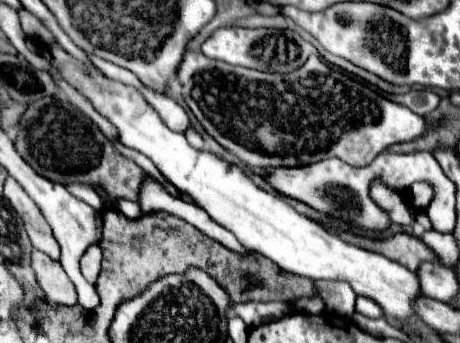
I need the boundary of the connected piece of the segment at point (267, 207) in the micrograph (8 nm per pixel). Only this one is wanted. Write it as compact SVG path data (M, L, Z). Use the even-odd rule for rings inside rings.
M59 44L41 46L41 54L51 60L55 68L61 70L63 78L73 84L83 96L87 96L93 104L97 104L97 112L101 112L109 122L113 122L119 130L119 140L145 154L153 160L153 164L161 170L161 174L177 186L179 192L187 192L199 208L203 208L215 222L231 230L237 240L253 252L259 252L271 258L279 268L311 278L311 280L343 280L349 282L355 294L367 296L375 300L385 314L411 322L419 320L413 310L413 302L423 296L419 288L419 280L415 272L405 270L405 266L365 248L357 248L353 244L343 242L341 238L329 234L313 220L295 212L285 198L275 192L267 192L259 188L247 174L243 166L231 164L213 152L195 150L189 146L183 134L167 128L159 114L147 104L147 100L131 86L121 82L103 78L93 68L71 58ZM83 68L89 68L91 78L83 74Z

